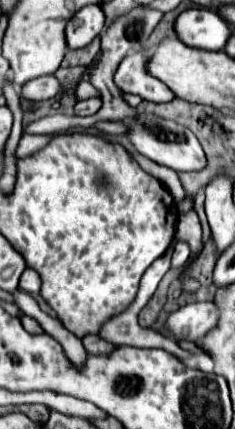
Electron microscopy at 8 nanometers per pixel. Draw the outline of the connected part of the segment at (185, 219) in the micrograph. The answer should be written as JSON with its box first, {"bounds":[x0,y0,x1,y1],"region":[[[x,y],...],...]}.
{"bounds":[175,212,203,264],"region":[[[195,212],[181,214],[177,224],[175,224],[175,238],[183,238],[183,242],[189,244],[191,248],[191,258],[189,264],[197,260],[197,256],[203,250],[203,238],[201,238],[201,224]]]}

